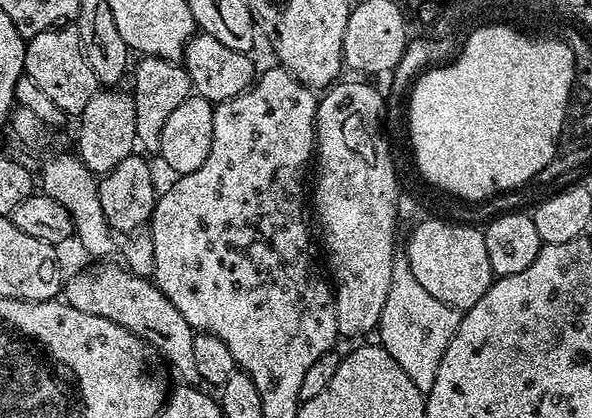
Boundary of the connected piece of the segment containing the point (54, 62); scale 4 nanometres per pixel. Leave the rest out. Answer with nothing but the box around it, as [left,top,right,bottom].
[24,25,98,117]

